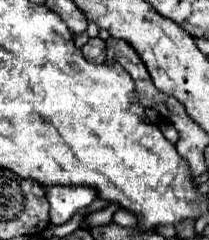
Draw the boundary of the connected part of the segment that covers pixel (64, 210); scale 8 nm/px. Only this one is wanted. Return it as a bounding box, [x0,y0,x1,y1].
[46,186,96,224]

